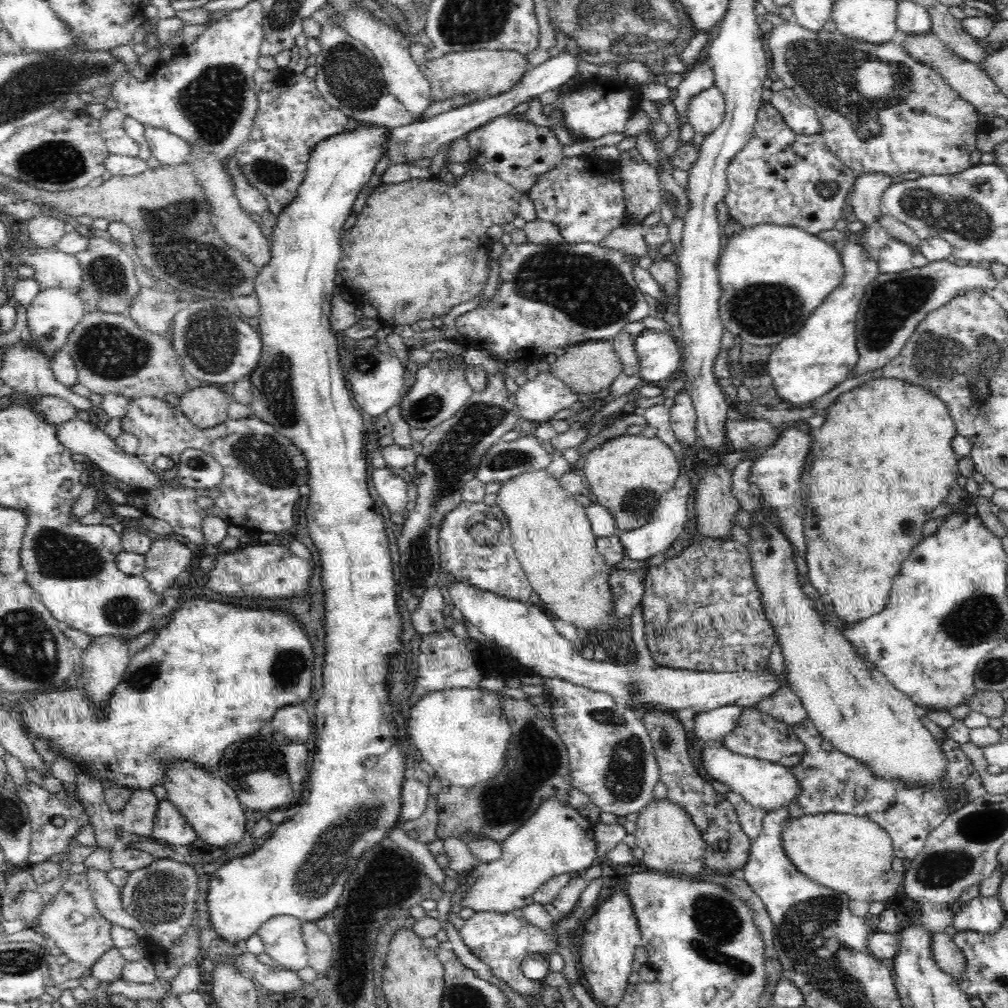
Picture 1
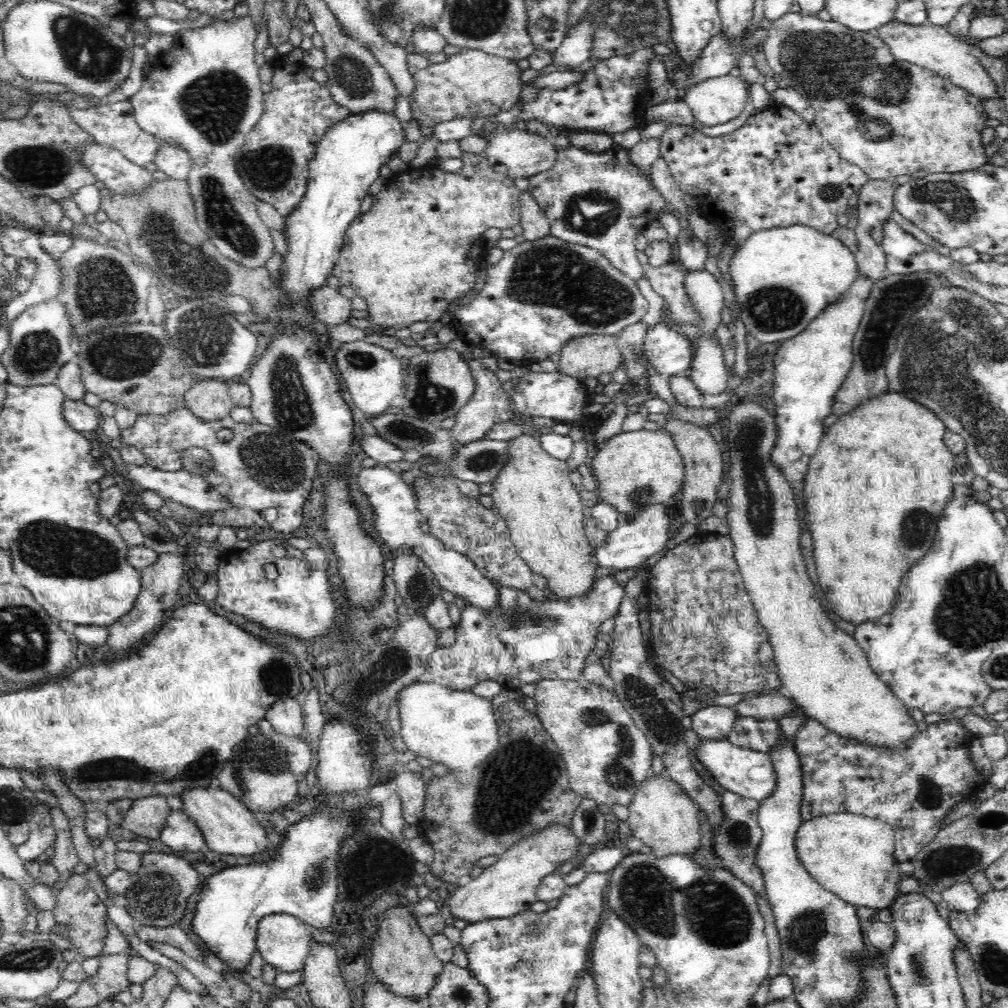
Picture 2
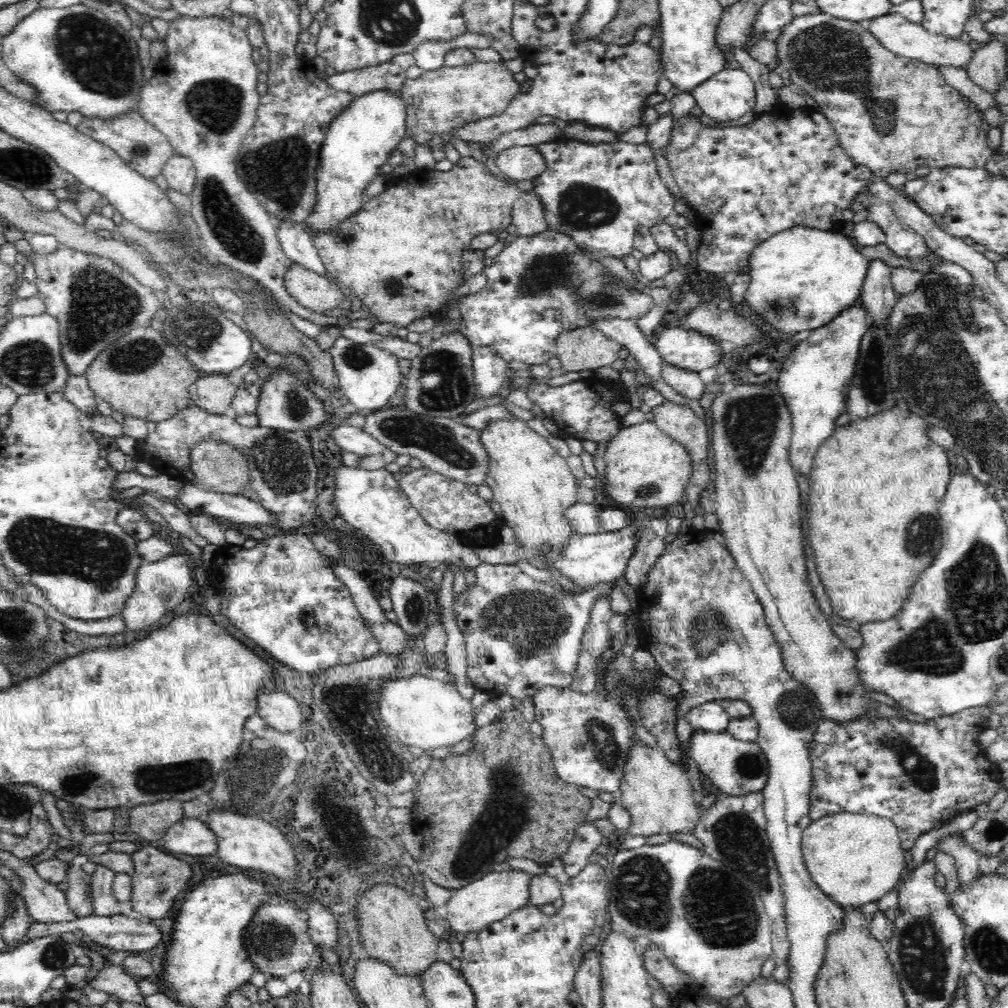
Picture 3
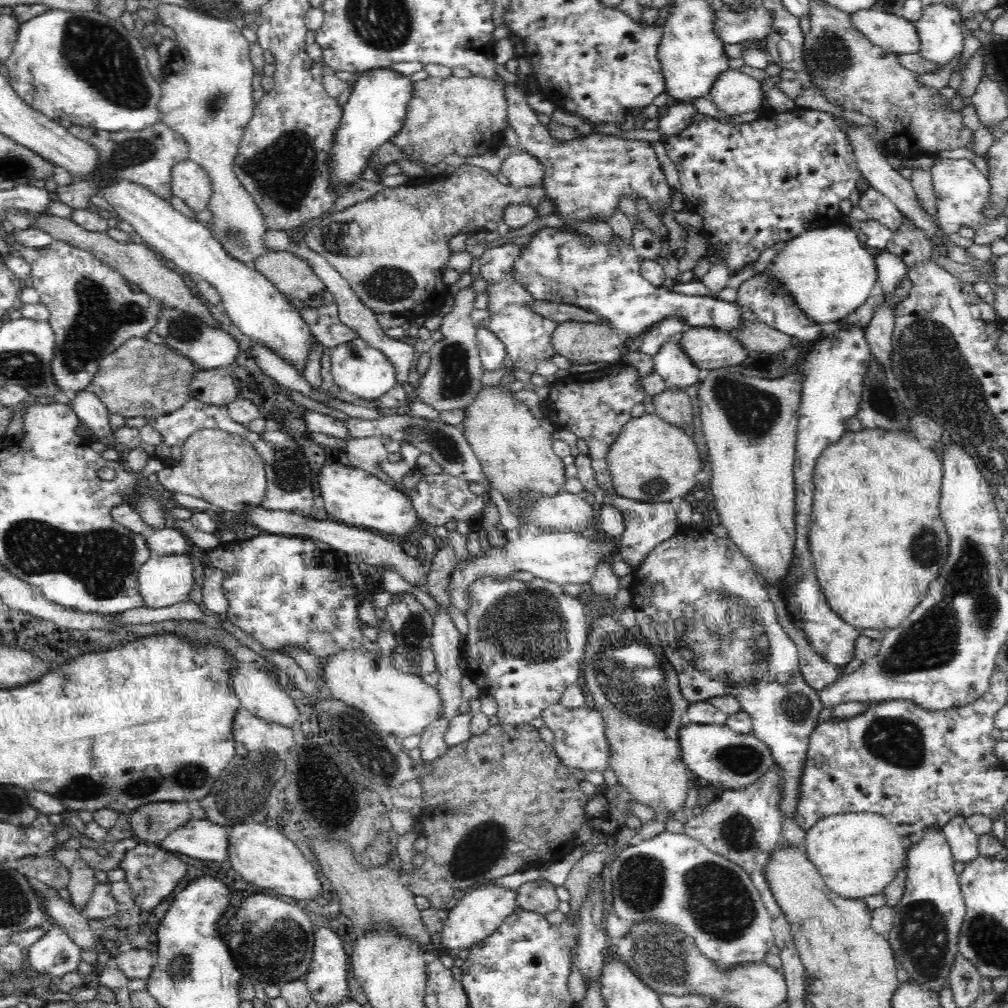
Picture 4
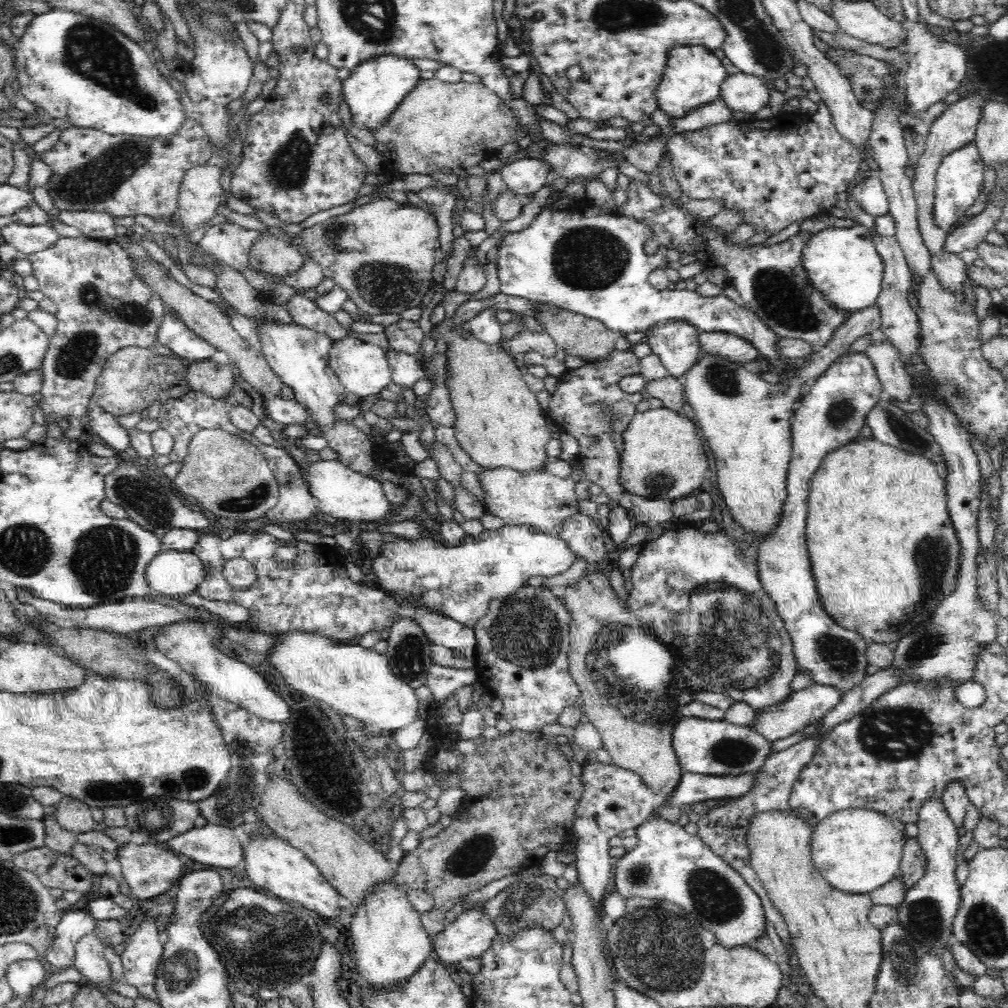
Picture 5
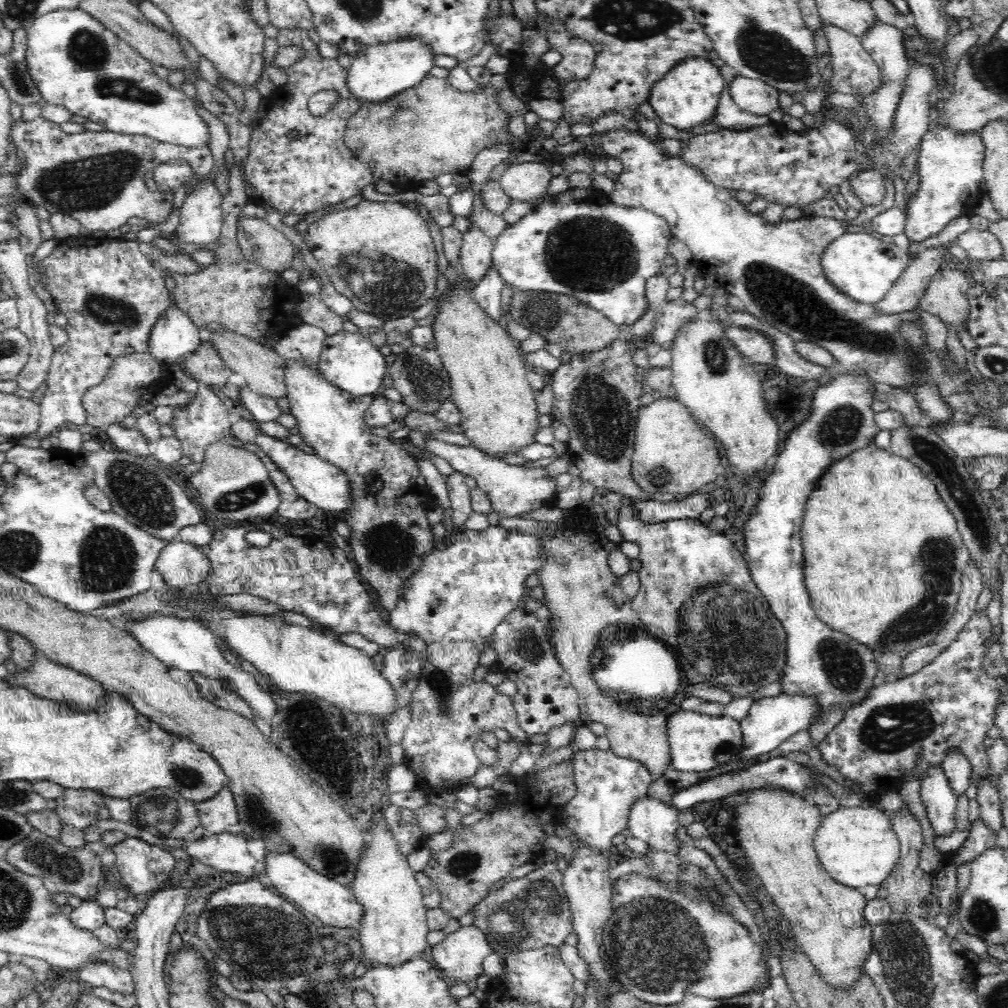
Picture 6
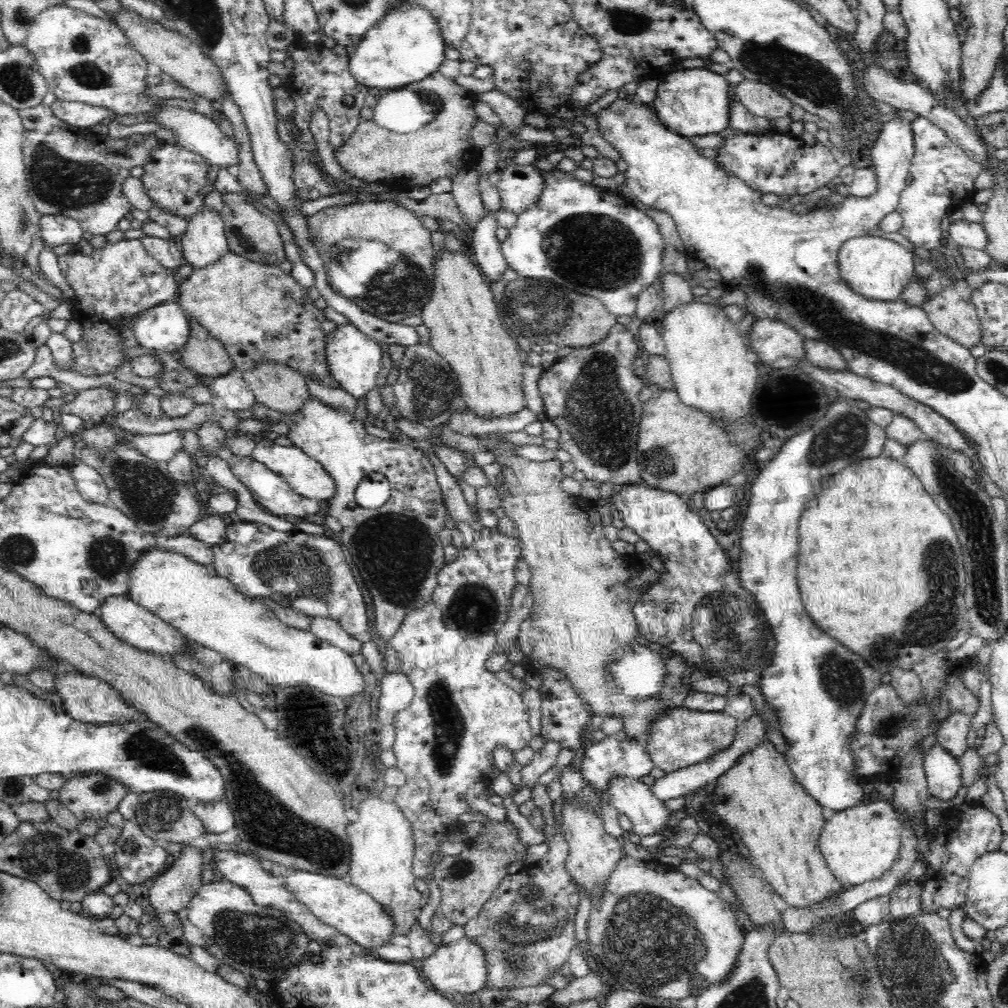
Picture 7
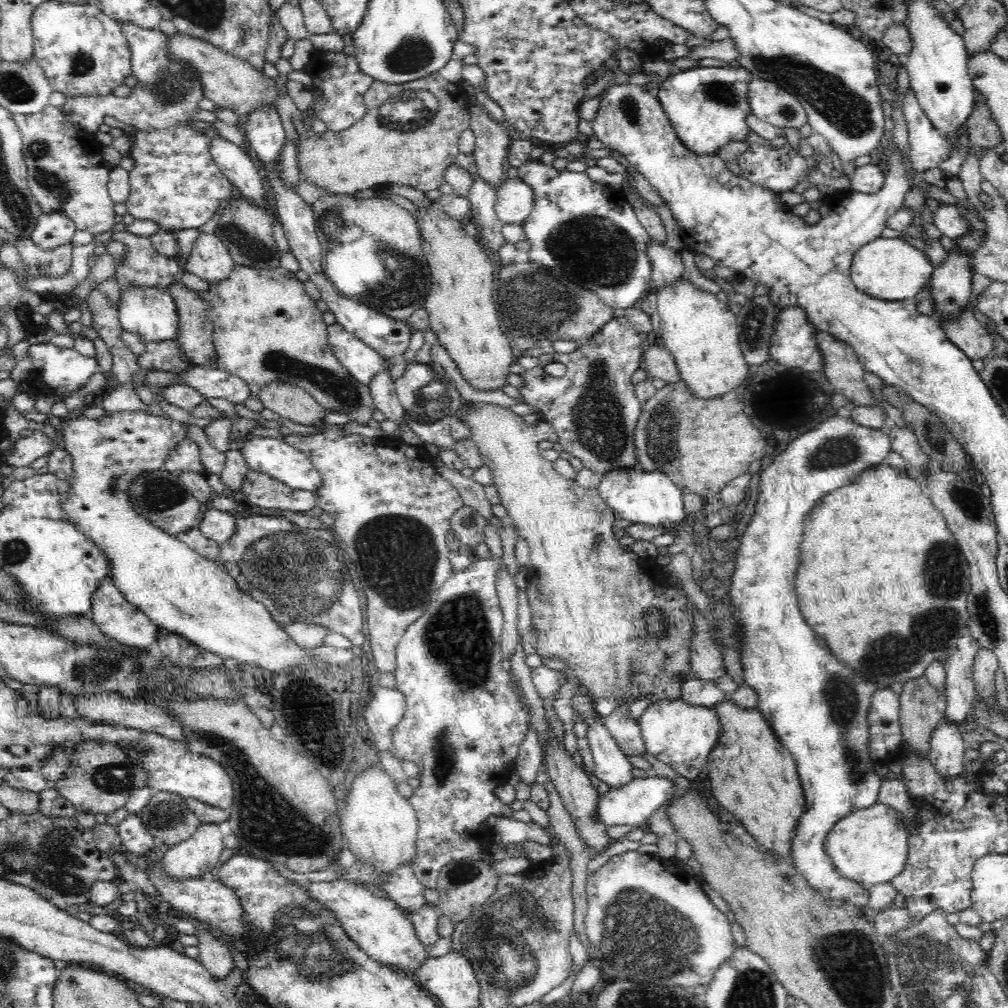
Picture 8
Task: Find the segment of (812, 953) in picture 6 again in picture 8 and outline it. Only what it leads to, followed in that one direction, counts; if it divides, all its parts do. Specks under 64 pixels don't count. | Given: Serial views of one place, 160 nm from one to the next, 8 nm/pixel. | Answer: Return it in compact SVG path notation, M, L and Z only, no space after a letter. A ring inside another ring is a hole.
M726 696L722 702L712 705L711 709L721 721L721 740L709 756L706 767L710 773L712 795L722 808L732 813L741 826L757 840L758 850L773 858L773 864L780 860L790 860L794 854L794 836L806 812L804 790L791 753L778 741L770 723L757 708L742 708Z

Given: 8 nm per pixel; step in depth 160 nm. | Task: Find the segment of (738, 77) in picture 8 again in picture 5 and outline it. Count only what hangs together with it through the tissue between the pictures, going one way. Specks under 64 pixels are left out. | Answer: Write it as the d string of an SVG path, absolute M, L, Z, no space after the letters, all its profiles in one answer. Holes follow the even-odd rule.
M672 45L667 50L667 66L661 83L657 86L656 97L659 108L669 118L686 116L700 106L714 102L719 98L722 81L728 76L726 68L710 48L705 45Z

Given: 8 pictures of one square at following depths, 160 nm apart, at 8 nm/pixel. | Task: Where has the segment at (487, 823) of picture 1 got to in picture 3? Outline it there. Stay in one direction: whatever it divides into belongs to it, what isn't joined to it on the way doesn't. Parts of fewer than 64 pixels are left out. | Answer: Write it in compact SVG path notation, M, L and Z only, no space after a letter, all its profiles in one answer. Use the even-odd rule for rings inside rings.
M512 709L502 711L495 721L480 728L473 736L473 746L462 756L448 756L442 760L433 760L422 780L411 791L414 794L416 805L412 807L414 818L414 831L425 837L421 860L425 862L425 876L429 876L433 884L448 890L463 888L466 884L479 880L484 874L491 871L491 866L506 862L508 858L529 858L540 864L546 865L552 860L560 859L569 850L570 843L576 830L585 822L587 813L591 809L591 799L587 798L572 784L567 784L556 773L551 753L542 737L536 737L530 731L528 723L520 710Z

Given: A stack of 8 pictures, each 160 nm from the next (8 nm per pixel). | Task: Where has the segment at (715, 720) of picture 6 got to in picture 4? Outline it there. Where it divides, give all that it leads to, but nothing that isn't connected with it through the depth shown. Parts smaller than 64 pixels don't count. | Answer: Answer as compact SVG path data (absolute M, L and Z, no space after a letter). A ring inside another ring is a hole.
M688 723L679 732L681 760L696 777L725 790L742 791L756 783L772 768L771 751L754 733L740 735L723 725Z

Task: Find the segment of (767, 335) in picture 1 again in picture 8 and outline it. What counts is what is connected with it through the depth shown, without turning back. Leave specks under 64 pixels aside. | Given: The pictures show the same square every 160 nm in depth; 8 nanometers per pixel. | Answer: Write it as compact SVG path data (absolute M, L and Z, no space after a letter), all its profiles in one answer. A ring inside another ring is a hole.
M904 237L885 238L868 241L855 251L851 262L851 280L859 292L879 300L904 301L916 295L930 283L935 266L930 263L923 251L912 246Z

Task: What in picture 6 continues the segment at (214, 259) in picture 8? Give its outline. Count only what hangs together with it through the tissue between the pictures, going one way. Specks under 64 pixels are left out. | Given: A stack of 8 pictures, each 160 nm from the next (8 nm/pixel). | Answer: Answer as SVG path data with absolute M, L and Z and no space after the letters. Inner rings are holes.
M208 177L205 181L196 180L196 183L199 183L199 187L189 195L186 194L179 209L179 224L173 238L202 248L204 244L208 246L221 236L224 222L221 209L223 195Z

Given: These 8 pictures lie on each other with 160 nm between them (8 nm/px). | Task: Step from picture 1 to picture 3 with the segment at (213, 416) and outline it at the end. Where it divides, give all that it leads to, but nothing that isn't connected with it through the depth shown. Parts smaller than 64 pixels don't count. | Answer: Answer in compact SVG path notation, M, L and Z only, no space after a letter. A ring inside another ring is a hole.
M203 374L189 386L192 406L202 408L210 415L225 415L232 409L236 389L225 375Z

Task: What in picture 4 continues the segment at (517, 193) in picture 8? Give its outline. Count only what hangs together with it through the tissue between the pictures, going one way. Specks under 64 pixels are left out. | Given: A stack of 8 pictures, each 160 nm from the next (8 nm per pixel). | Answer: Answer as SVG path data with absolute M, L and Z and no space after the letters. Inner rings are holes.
M522 150L518 154L510 154L502 162L501 174L512 186L530 187L542 183L545 168L537 158Z

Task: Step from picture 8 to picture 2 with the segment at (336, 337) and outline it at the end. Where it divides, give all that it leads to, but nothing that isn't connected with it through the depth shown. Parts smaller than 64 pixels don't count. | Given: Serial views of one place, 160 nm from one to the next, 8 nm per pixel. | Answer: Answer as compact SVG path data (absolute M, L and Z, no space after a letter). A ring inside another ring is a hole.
M360 340L342 344L334 354L334 360L354 398L354 404L366 414L382 415L391 406L392 400L404 392L406 377L399 358L391 350Z

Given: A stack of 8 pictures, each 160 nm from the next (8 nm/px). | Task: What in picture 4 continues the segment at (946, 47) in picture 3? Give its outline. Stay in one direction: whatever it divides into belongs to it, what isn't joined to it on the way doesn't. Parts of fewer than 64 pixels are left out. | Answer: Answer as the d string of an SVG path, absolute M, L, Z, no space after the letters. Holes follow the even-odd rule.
M877 8L870 11L858 11L850 15L853 27L858 32L864 33L865 37L872 44L883 48L885 51L898 55L917 53L920 46L920 39L916 30L916 25L904 16L896 16L888 12L880 12Z

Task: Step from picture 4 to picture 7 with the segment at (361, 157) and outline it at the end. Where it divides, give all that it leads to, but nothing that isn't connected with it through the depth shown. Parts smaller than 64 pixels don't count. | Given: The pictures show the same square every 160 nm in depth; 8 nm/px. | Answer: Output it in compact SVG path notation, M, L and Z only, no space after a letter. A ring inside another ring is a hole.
M402 2L368 31L350 57L349 70L364 87L394 90L426 79L439 71L445 59L446 43L437 22L411 2Z

